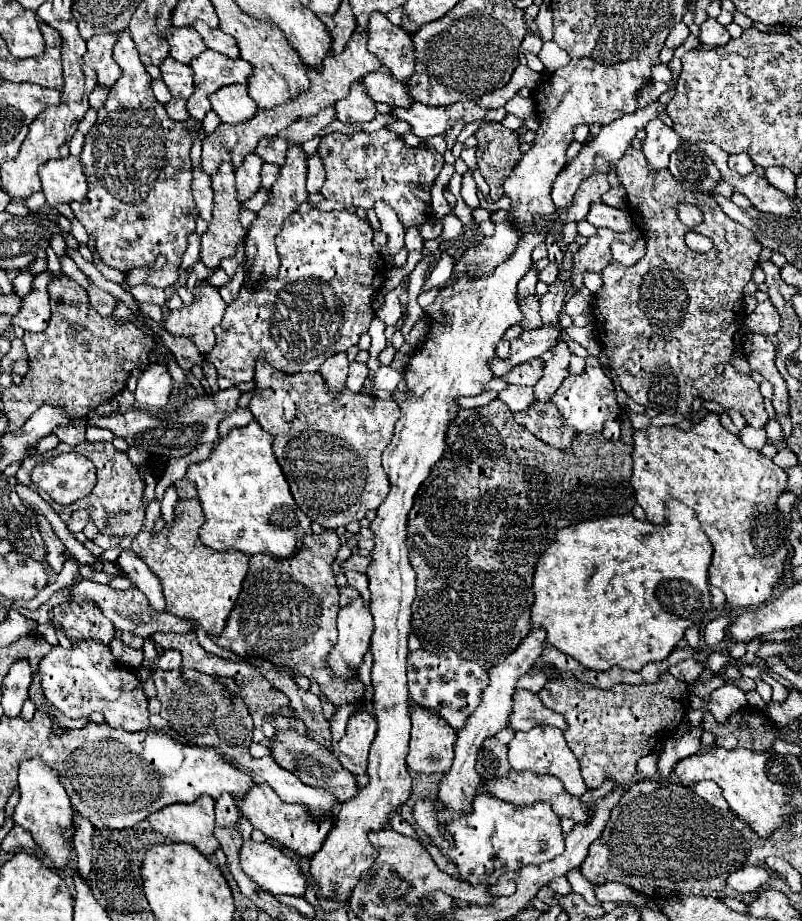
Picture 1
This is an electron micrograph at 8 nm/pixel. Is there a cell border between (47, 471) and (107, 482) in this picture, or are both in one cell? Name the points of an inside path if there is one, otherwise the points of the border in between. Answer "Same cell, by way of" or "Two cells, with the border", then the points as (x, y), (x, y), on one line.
Two cells, with the border (46, 496), (62, 506), (69, 506), (78, 500), (87, 498), (93, 492), (98, 481), (96, 465), (90, 458)

